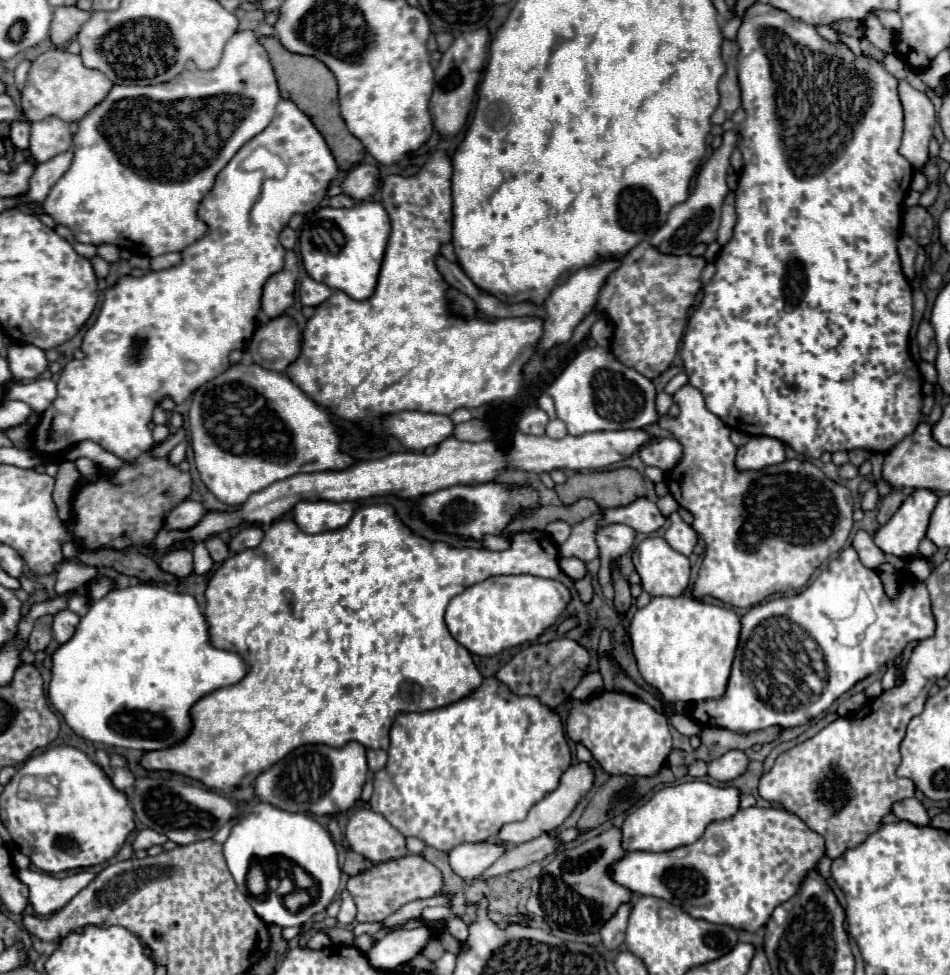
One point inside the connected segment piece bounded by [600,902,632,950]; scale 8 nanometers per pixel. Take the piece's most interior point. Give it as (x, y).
(612, 934)

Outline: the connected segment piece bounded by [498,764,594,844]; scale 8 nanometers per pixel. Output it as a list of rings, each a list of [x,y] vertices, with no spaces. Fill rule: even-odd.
[[[576,764],[576,766],[570,766],[562,778],[560,778],[560,784],[554,792],[550,792],[546,798],[542,798],[538,804],[534,804],[528,812],[528,816],[522,820],[522,822],[510,822],[506,826],[502,826],[502,830],[498,832],[498,838],[506,844],[522,844],[522,842],[528,842],[528,840],[534,840],[538,836],[542,836],[544,832],[552,832],[556,830],[570,814],[572,810],[578,806],[580,798],[590,790],[592,786],[592,768],[590,764]]]

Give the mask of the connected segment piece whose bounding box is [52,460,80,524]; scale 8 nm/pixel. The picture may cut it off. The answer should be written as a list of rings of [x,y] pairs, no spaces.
[[[68,460],[60,462],[52,498],[54,498],[56,510],[58,510],[58,518],[62,520],[62,524],[68,524],[70,522],[70,512],[72,512],[70,500],[72,500],[74,486],[78,484],[78,480],[80,480],[80,472],[74,468],[74,464],[68,462]]]

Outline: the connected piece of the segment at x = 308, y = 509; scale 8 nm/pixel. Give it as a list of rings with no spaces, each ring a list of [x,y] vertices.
[[[298,502],[292,510],[296,524],[308,532],[308,534],[316,534],[316,532],[326,532],[326,530],[336,530],[336,528],[344,528],[354,512],[354,504],[352,502]]]

